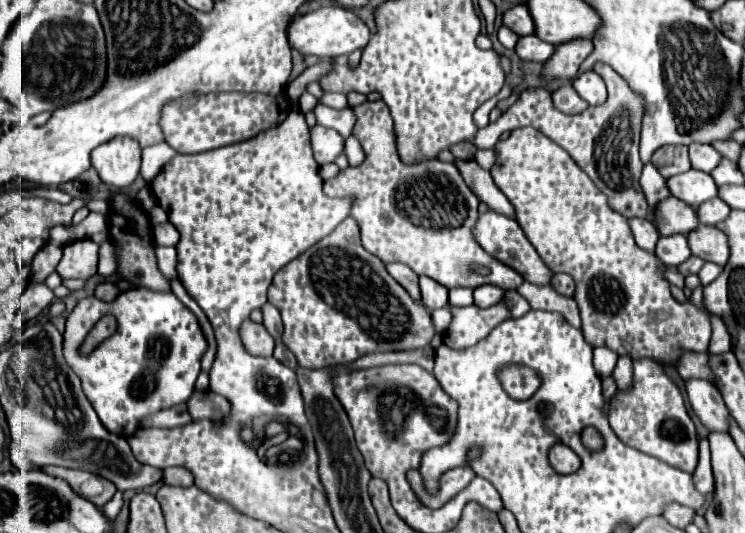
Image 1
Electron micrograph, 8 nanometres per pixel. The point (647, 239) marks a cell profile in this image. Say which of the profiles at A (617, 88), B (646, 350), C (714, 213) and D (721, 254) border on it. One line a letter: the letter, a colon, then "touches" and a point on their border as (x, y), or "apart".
A: touches (639, 217)
B: touches (635, 240)
C: apart
D: apart

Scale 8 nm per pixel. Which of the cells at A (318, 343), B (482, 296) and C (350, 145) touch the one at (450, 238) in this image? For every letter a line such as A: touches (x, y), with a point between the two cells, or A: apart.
A: touches (363, 245)
B: touches (492, 284)
C: touches (361, 149)

